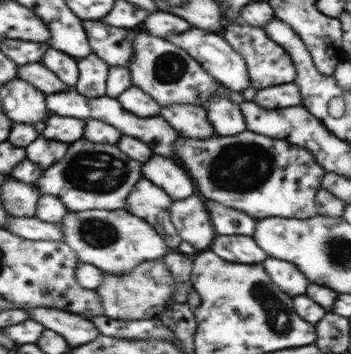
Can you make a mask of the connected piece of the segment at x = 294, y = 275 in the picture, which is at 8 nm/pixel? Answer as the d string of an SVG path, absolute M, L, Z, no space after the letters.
M265 259L263 269L272 279L272 282L294 298L297 295L305 294L310 281L291 263L279 259Z

